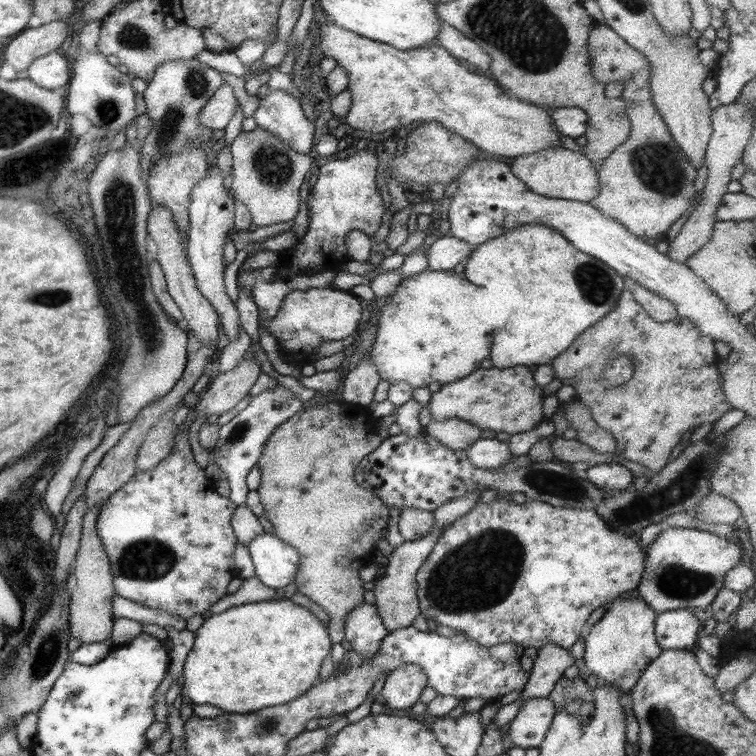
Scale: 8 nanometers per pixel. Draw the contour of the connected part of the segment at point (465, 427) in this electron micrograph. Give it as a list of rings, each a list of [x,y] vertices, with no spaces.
[[[458,418],[440,422],[432,420],[425,429],[430,437],[456,451],[466,451],[480,439],[482,434],[482,430],[479,430],[477,426]]]

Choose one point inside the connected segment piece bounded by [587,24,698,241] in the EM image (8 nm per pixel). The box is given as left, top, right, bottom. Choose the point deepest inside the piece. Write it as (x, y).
(646, 184)

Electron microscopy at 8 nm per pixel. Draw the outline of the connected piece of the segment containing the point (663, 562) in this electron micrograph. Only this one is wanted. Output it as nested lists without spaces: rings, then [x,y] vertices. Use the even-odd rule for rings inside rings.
[[[671,527],[658,534],[656,540],[647,547],[645,552],[645,567],[638,583],[637,590],[648,606],[651,606],[657,614],[678,609],[695,610],[708,608],[713,603],[714,597],[724,587],[725,574],[742,561],[742,550],[734,537],[722,537],[709,531],[699,529]]]

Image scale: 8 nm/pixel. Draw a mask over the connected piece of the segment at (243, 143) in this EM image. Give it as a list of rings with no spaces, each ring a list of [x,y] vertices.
[[[258,126],[249,132],[242,131],[230,148],[234,161],[231,168],[232,176],[234,176],[232,194],[236,201],[246,204],[251,212],[251,222],[261,227],[293,220],[298,212],[298,206],[300,206],[300,186],[305,180],[306,172],[310,171],[312,158],[306,154],[300,154],[300,152],[294,152],[287,142]]]

